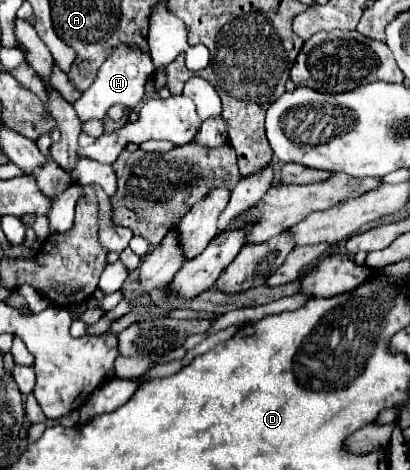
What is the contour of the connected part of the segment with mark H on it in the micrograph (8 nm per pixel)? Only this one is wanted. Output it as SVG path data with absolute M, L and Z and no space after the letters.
M118 46L118 50L114 50L114 54L100 66L98 76L94 80L94 84L72 104L80 122L88 122L88 120L102 120L108 112L110 106L114 104L122 104L130 110L128 120L136 120L136 106L142 102L144 98L144 90L146 90L146 82L152 78L152 60L148 54L144 54L142 50L138 50L136 46Z

